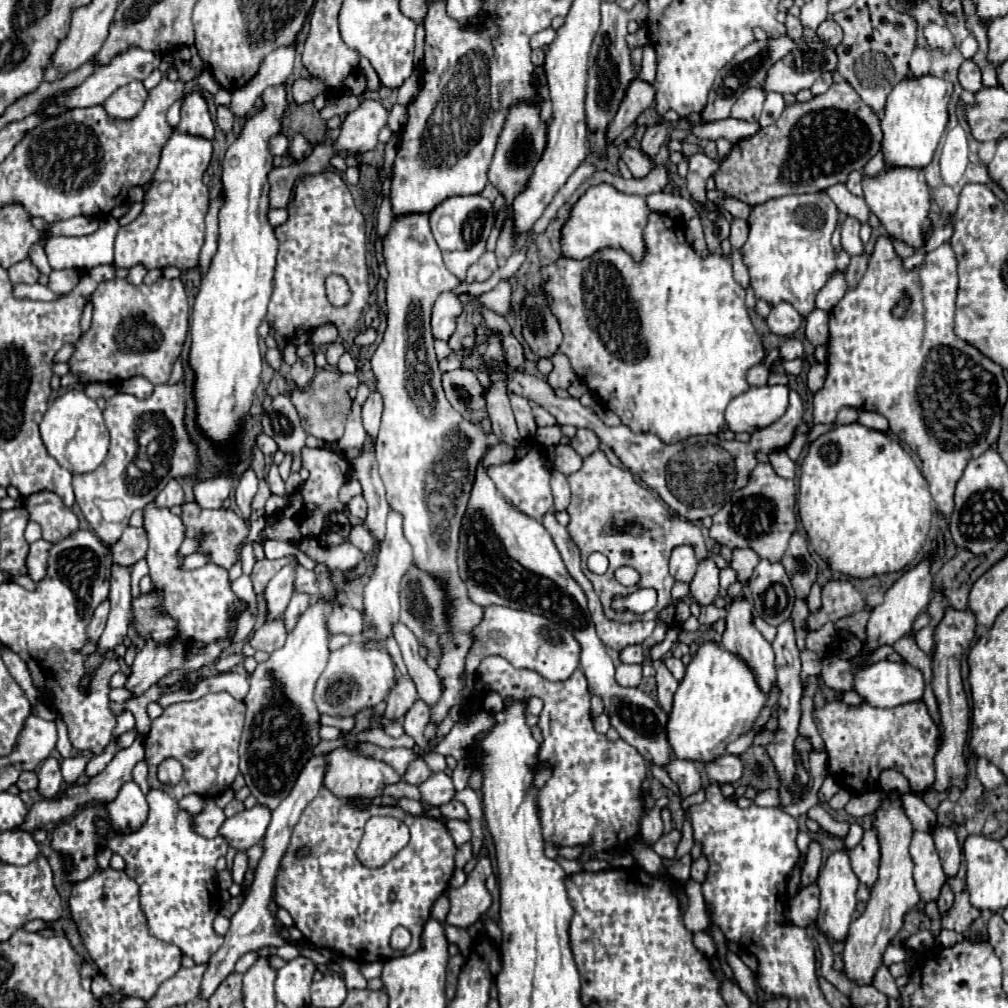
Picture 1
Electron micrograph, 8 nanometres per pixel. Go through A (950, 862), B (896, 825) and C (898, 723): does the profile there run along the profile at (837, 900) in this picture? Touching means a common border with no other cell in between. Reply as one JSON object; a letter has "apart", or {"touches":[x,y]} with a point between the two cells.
{"A":"apart","B":{"touches":[848,929]},"C":"apart"}

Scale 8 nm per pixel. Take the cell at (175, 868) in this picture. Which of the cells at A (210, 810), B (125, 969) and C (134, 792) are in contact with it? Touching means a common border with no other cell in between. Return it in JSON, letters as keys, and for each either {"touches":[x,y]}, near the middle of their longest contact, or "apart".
{"A":{"touches":[199,833]},"B":{"touches":[146,917]},"C":{"touches":[146,818]}}

